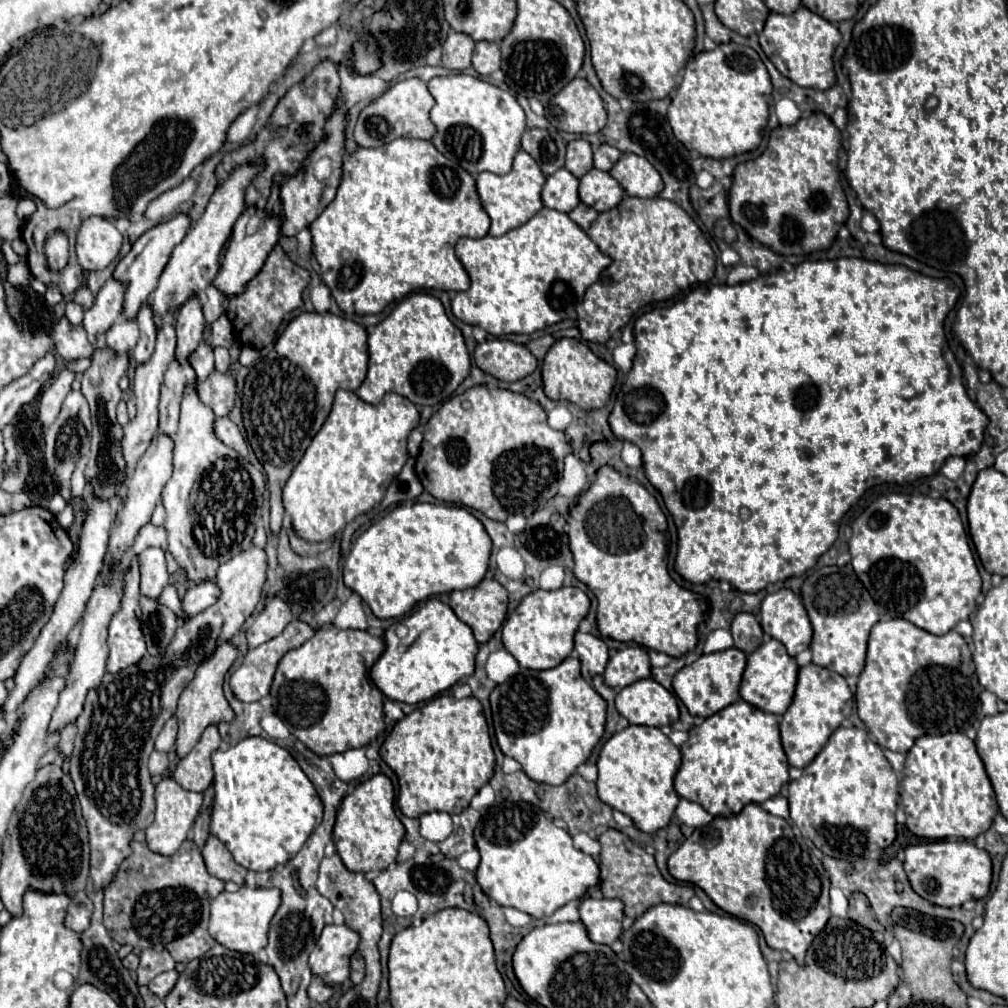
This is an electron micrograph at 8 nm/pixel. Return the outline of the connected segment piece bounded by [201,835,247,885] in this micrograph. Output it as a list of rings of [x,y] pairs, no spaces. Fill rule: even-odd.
[[[209,835],[203,849],[203,859],[205,859],[205,865],[207,865],[207,871],[223,881],[235,881],[237,885],[245,885],[245,873],[247,869],[241,867],[233,855],[227,851],[227,847],[215,837],[215,835]]]

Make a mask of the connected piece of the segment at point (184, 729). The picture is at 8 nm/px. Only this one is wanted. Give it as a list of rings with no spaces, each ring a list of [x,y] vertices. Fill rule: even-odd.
[[[231,641],[221,643],[213,651],[213,655],[197,667],[193,681],[183,689],[183,693],[179,697],[179,707],[175,711],[175,719],[179,723],[179,735],[177,735],[177,755],[179,757],[185,757],[197,745],[205,727],[209,727],[213,723],[221,723],[221,721],[231,721],[235,717],[233,709],[229,707],[229,703],[223,695],[223,681],[225,681],[229,667],[237,659],[237,655],[239,655],[239,647],[235,647]]]

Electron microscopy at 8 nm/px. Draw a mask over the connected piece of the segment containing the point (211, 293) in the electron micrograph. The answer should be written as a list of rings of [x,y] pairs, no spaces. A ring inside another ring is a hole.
[[[209,285],[209,289],[207,289],[207,303],[203,305],[207,327],[211,327],[211,323],[215,323],[215,319],[219,319],[219,315],[223,315],[225,301],[227,301],[227,295],[223,295],[215,285]]]

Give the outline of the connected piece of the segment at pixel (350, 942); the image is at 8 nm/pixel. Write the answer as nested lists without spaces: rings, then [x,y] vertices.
[[[327,925],[321,933],[321,937],[317,939],[317,945],[309,957],[309,965],[313,975],[319,975],[325,983],[329,985],[341,985],[349,979],[349,961],[351,955],[357,951],[359,947],[359,933],[349,929],[347,925]]]

